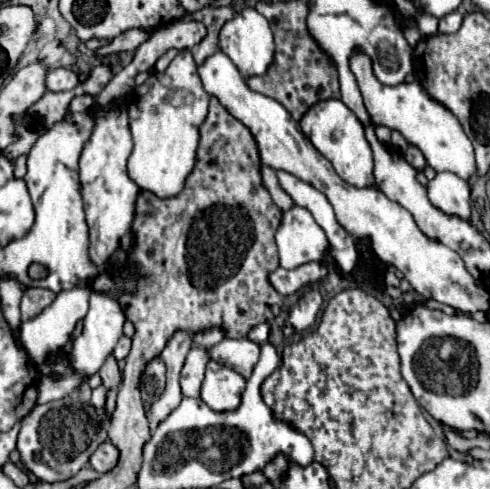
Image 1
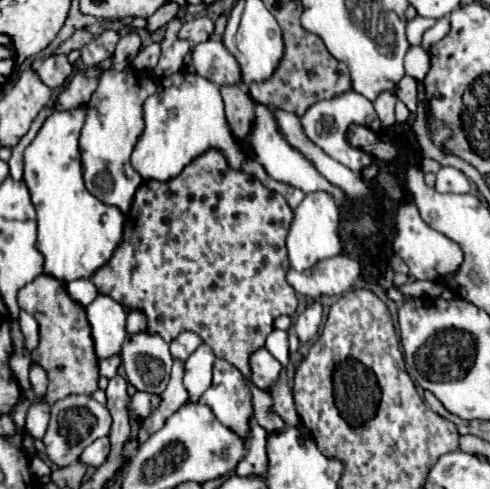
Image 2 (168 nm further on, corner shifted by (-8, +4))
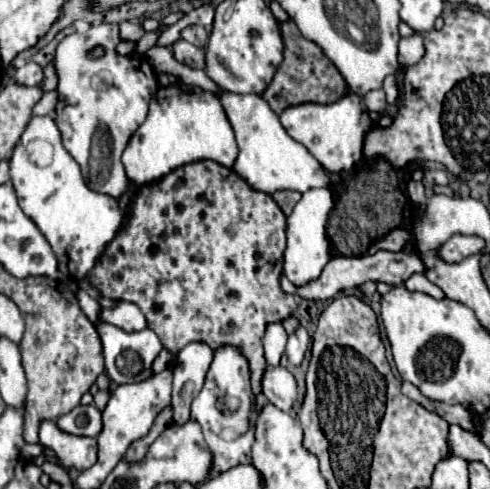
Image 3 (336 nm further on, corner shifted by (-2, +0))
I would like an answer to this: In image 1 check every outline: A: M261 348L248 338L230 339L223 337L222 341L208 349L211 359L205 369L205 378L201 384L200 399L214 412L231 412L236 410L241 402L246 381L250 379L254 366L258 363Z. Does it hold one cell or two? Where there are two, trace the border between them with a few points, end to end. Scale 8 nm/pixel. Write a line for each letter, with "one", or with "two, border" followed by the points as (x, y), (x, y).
A: two, border (211, 359), (215, 359), (237, 371), (246, 380)

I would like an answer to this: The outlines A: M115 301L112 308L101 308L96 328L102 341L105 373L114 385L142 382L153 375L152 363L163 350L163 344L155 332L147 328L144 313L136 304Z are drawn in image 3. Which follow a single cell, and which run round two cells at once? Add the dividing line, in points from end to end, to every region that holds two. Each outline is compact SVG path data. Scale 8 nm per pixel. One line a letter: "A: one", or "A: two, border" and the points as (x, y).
A: two, border (99, 321), (111, 323), (126, 331), (137, 331), (146, 327)

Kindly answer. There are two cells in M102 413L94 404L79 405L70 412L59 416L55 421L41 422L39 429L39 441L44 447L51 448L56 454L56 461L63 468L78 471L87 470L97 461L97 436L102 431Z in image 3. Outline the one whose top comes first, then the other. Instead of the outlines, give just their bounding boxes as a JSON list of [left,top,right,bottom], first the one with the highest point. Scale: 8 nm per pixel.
[[55,404,102,437],[39,421,97,471]]

